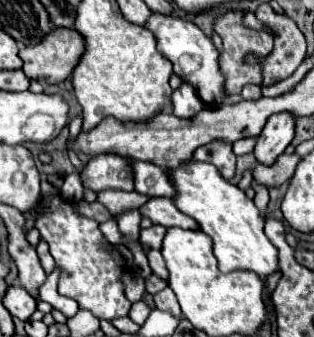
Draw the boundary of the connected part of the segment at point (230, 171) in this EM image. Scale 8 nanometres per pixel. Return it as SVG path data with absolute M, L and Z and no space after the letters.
M212 141L210 145L204 145L202 149L194 151L194 161L206 161L212 163L224 179L230 181L236 173L237 157L232 153L232 145L230 143L220 143L220 141Z

